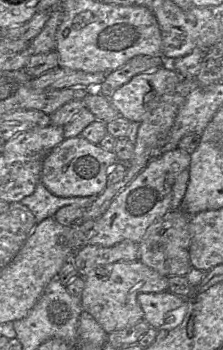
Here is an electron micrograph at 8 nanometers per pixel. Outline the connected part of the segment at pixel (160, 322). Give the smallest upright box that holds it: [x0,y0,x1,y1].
[137,291,185,329]

